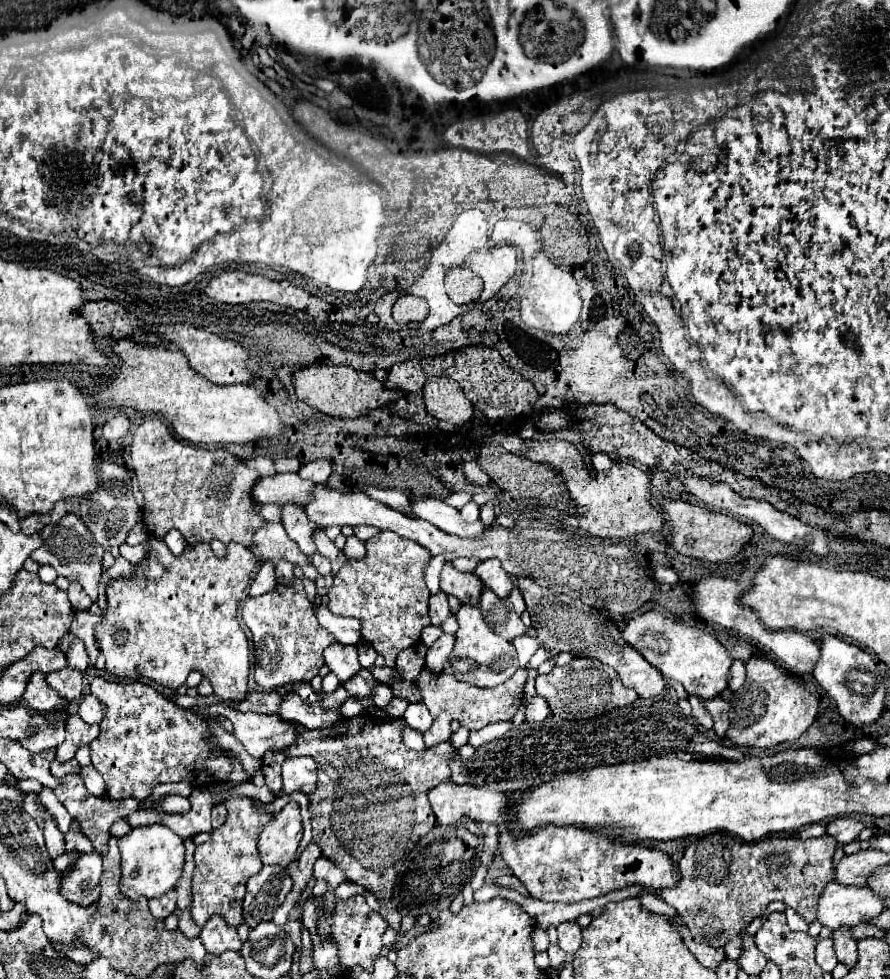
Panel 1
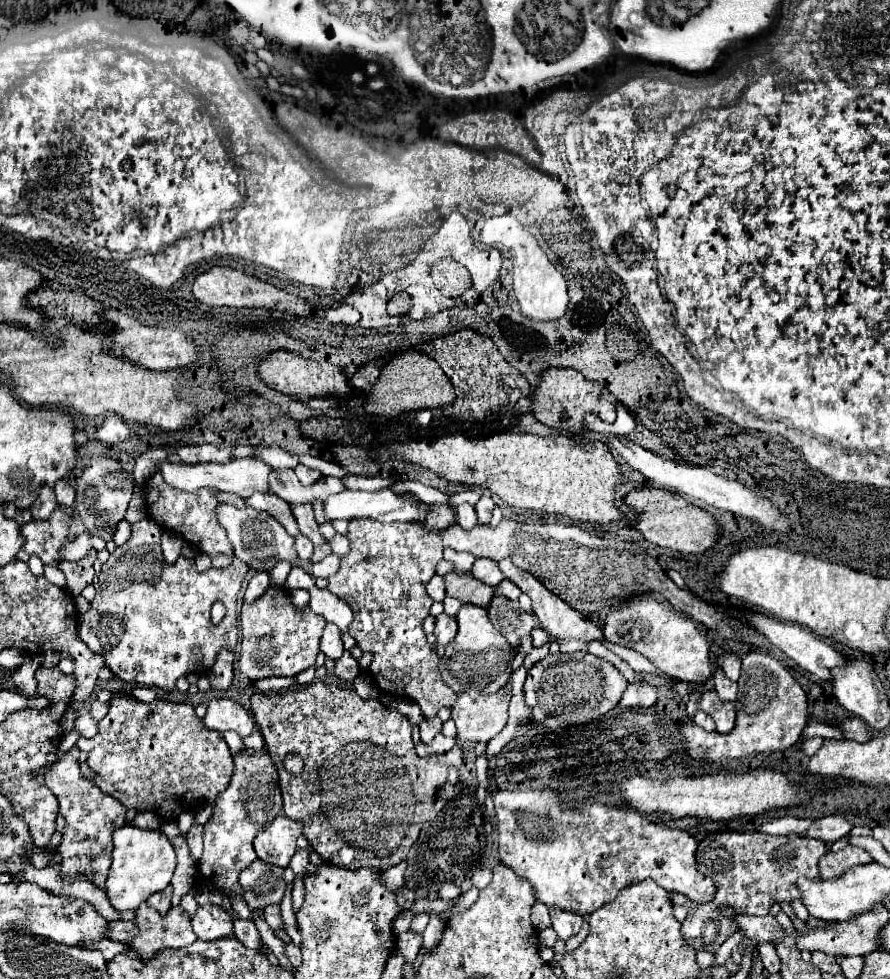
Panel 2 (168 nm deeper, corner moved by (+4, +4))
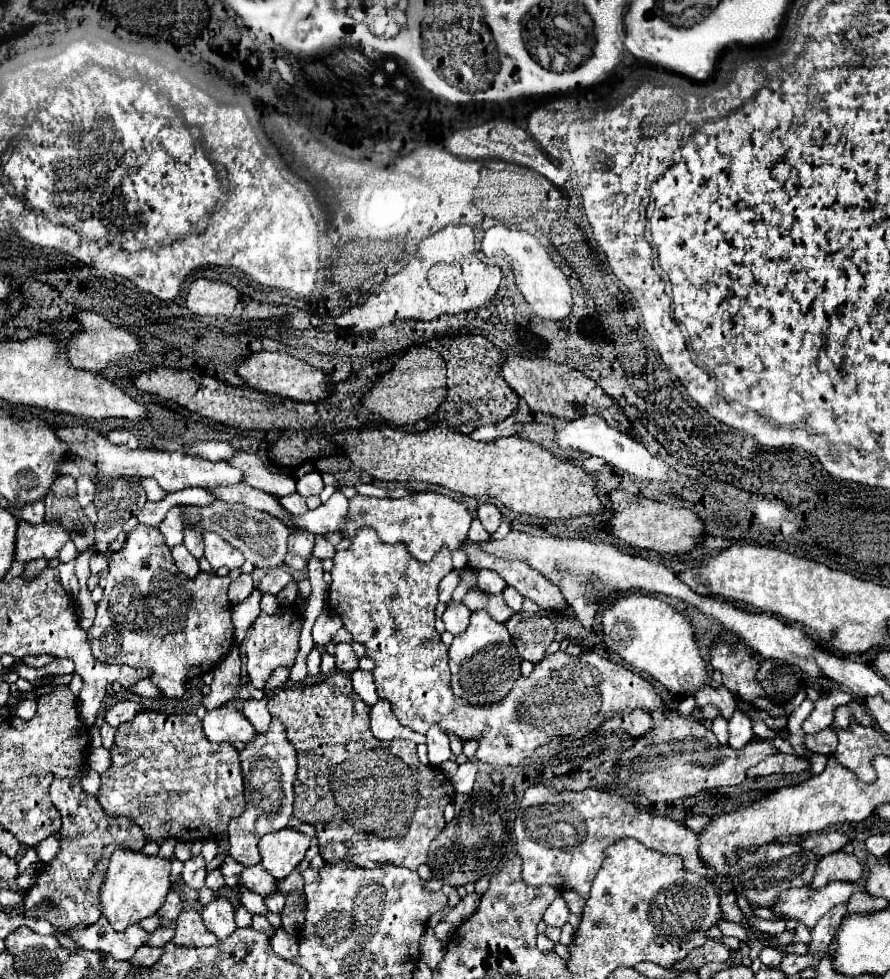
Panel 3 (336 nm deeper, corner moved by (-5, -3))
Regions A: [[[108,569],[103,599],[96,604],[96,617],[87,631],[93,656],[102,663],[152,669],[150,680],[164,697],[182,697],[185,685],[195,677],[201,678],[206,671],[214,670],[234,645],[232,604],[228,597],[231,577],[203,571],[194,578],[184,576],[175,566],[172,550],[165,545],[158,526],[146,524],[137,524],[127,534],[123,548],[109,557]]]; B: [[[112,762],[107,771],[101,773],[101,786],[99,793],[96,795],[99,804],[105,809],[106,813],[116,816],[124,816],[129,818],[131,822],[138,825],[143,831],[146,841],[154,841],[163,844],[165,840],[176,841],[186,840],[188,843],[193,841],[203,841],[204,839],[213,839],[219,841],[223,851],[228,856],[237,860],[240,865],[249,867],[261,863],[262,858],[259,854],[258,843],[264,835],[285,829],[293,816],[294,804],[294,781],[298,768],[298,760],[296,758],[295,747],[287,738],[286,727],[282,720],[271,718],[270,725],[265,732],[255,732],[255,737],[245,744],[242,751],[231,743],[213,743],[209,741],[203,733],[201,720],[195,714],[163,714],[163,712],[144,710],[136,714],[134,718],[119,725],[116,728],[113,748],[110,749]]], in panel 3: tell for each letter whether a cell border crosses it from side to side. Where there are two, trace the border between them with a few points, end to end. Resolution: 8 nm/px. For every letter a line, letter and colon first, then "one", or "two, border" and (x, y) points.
A: one
B: two, border (239, 751), (245, 808), (227, 825), (228, 853)

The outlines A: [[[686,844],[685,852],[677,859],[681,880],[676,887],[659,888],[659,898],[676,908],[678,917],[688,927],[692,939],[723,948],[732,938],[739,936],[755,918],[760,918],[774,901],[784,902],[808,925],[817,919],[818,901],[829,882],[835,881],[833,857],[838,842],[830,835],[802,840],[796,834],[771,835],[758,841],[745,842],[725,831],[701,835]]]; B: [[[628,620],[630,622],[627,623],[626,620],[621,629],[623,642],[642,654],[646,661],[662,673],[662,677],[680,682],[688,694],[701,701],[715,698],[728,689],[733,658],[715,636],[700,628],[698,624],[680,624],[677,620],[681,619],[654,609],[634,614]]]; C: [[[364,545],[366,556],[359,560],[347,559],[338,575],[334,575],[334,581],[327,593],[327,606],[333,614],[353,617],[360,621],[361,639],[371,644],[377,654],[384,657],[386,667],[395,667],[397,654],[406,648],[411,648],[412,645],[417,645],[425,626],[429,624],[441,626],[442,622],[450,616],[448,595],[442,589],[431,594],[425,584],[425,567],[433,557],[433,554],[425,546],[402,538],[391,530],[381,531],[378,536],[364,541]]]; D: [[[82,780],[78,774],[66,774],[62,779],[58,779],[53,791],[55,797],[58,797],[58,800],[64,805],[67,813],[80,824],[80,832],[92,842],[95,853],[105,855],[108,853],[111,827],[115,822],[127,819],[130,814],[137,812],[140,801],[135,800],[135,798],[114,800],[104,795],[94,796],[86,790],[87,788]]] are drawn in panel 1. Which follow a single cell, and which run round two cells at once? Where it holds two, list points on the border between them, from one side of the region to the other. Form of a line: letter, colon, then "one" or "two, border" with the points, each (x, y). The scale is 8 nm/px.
A: one
B: one
C: two, border (431, 594), (427, 602), (431, 623)
D: one

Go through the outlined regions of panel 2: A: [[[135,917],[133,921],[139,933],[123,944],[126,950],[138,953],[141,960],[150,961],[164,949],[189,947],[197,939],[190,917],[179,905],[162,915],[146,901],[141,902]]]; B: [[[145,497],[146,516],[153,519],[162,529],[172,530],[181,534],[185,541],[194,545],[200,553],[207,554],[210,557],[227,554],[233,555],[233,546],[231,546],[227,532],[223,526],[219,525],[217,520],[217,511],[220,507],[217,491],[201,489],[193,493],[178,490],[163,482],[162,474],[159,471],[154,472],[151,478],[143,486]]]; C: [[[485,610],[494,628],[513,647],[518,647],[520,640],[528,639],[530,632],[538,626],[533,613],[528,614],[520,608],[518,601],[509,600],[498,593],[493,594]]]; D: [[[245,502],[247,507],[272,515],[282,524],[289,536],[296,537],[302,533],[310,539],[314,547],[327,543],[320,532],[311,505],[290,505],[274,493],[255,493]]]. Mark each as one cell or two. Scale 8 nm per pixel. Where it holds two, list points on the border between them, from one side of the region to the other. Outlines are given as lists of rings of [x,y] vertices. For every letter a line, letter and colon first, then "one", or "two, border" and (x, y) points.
A: one
B: one
C: one
D: two, border (291, 505), (291, 512), (300, 532)

